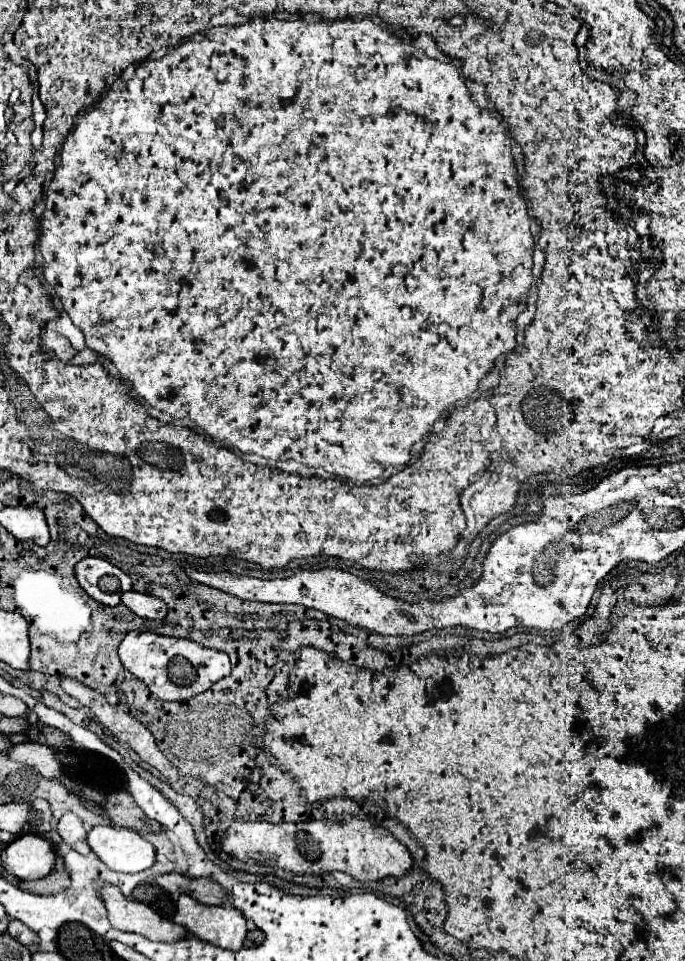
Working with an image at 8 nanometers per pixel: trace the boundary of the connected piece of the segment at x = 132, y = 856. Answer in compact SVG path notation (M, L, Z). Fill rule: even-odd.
M93 826L87 842L99 860L117 872L141 872L155 862L155 848L129 828Z

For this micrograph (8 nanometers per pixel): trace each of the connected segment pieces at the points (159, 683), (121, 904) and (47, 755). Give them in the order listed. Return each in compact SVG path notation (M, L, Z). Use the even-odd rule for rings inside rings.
M129 632L119 644L119 658L123 666L161 700L187 700L193 694L199 694L211 688L217 680L225 678L231 672L229 656L221 650L201 646L193 640L159 636L153 632ZM177 656L185 660L177 660Z
M103 884L101 896L109 910L109 922L117 930L135 932L153 942L179 942L189 934L183 926L159 916L151 906L125 898L117 886Z
M35 742L17 744L7 752L7 756L17 762L23 762L27 766L33 766L41 776L45 776L49 780L57 780L63 776L63 766L61 766L55 750L51 750L49 746L41 746Z

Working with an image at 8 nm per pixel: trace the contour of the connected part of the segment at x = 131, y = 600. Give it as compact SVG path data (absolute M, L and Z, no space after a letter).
M125 592L121 602L135 612L137 616L145 618L145 620L161 620L167 616L167 604L151 594L141 594L141 592Z

